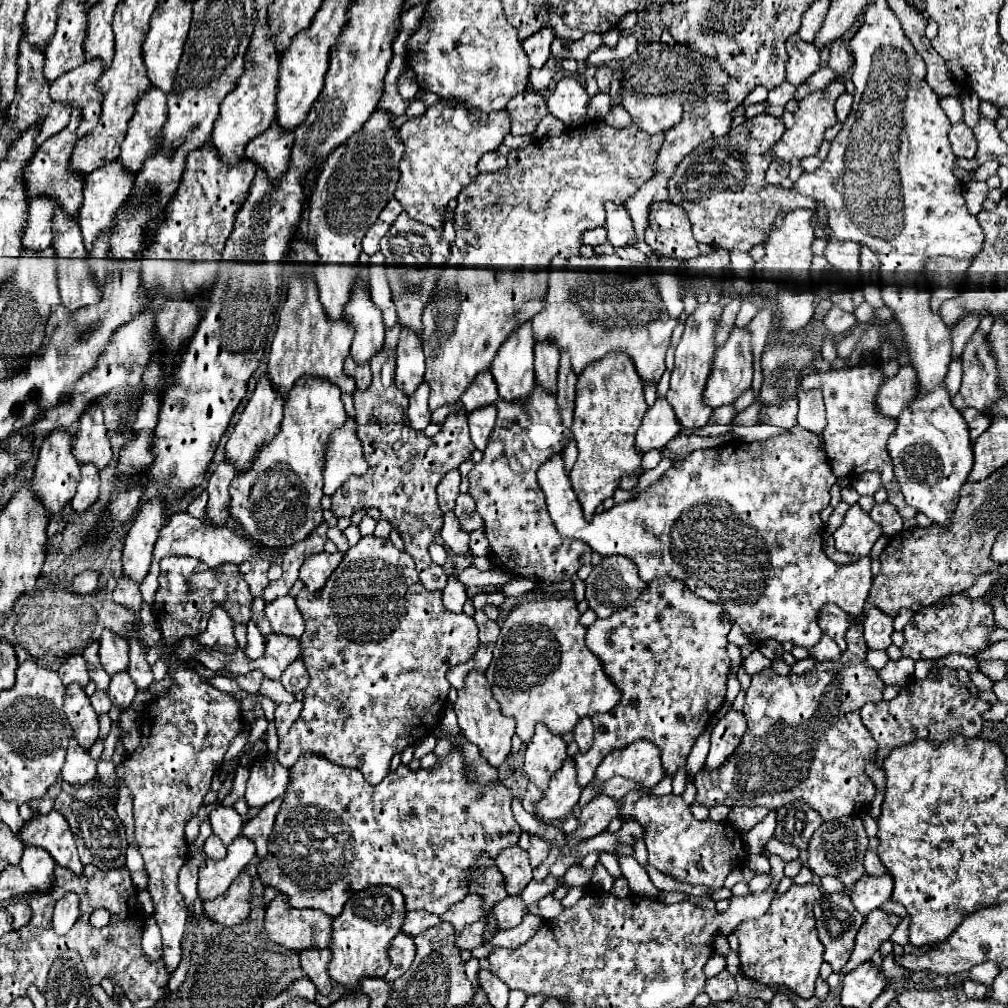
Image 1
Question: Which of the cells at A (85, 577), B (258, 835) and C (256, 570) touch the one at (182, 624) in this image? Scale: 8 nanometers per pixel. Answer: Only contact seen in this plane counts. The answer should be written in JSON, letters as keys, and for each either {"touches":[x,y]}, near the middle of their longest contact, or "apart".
{"A":"apart","B":"apart","C":{"touches":[245,582]}}

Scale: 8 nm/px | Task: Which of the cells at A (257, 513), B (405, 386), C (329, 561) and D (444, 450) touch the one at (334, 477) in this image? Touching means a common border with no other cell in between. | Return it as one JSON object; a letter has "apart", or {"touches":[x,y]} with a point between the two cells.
{"A":{"touches":[324,456]},"B":"apart","C":"apart","D":{"touches":[362,455]}}

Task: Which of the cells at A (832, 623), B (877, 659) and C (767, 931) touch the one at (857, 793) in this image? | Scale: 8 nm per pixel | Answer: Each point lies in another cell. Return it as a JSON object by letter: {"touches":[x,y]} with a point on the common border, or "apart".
{"A":{"touches":[846,636]},"B":{"touches":[867,662]},"C":"apart"}

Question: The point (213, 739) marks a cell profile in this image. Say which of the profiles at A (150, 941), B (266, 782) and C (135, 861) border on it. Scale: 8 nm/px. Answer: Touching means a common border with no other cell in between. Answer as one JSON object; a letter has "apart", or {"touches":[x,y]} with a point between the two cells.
{"A":{"touches":[160,935]},"B":"apart","C":{"touches":[143,858]}}

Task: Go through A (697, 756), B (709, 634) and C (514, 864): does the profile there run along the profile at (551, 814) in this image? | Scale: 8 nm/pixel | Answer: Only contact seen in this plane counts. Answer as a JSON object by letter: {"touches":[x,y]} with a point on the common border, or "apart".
{"A":"apart","B":{"touches":[575,774]},"C":"apart"}

